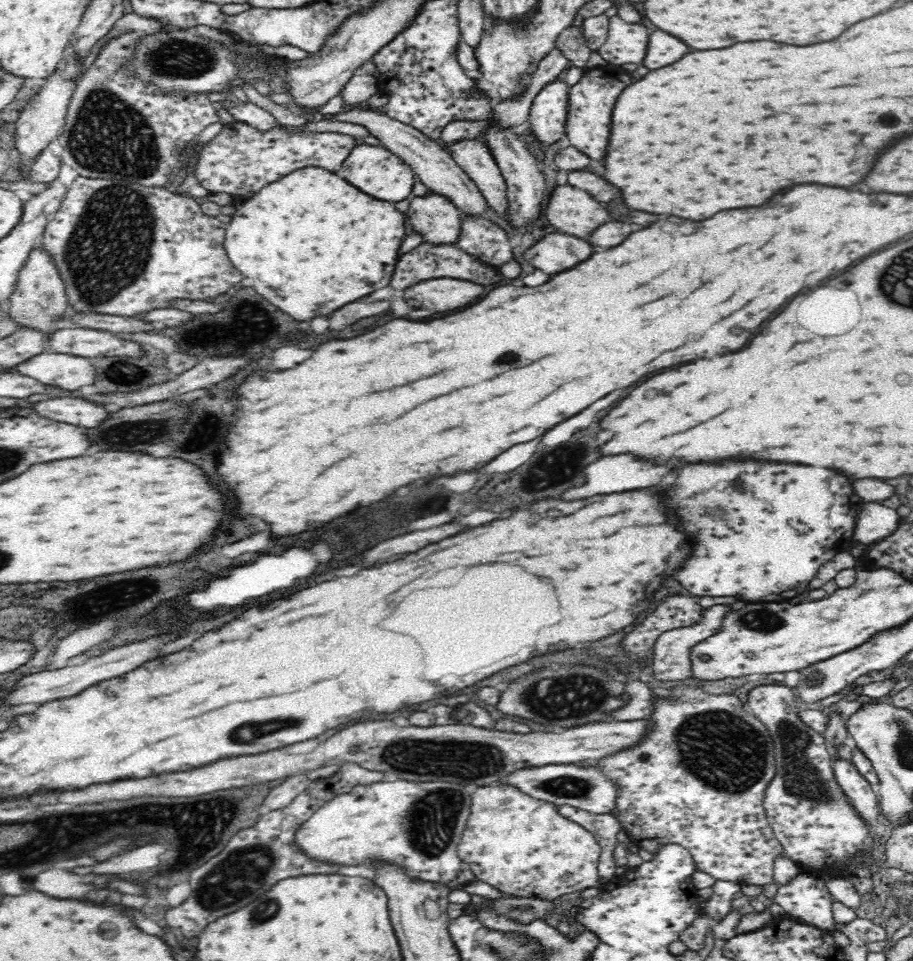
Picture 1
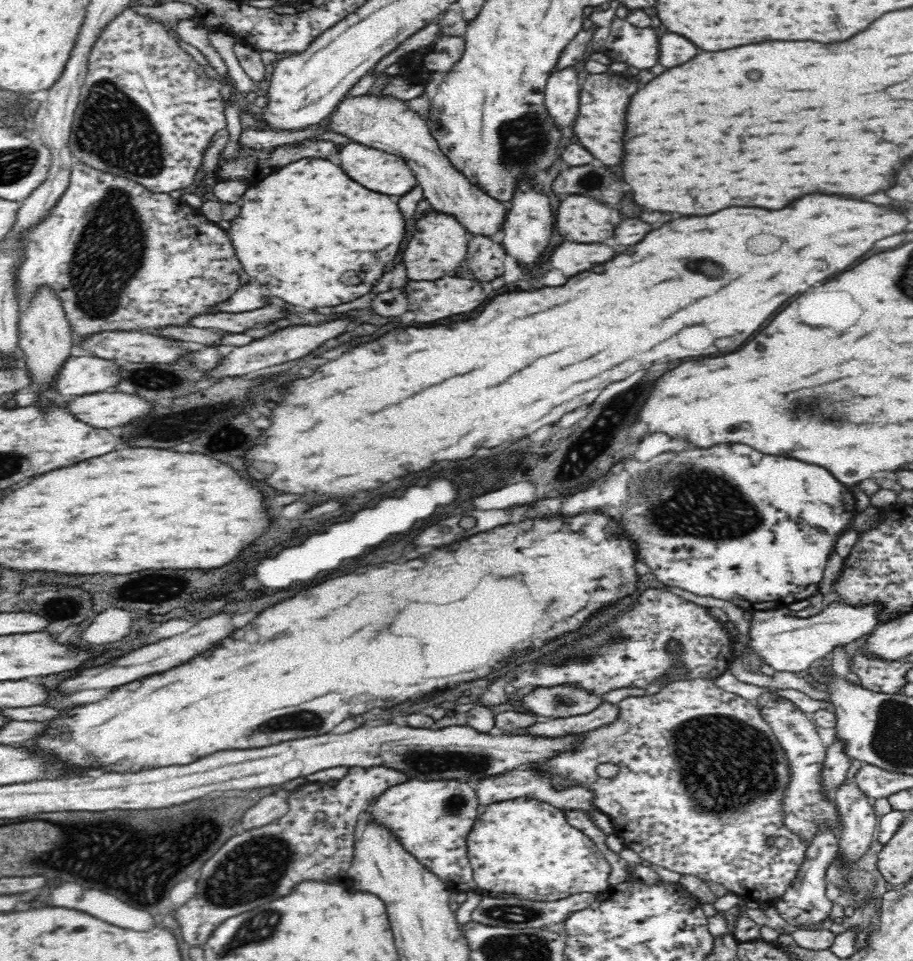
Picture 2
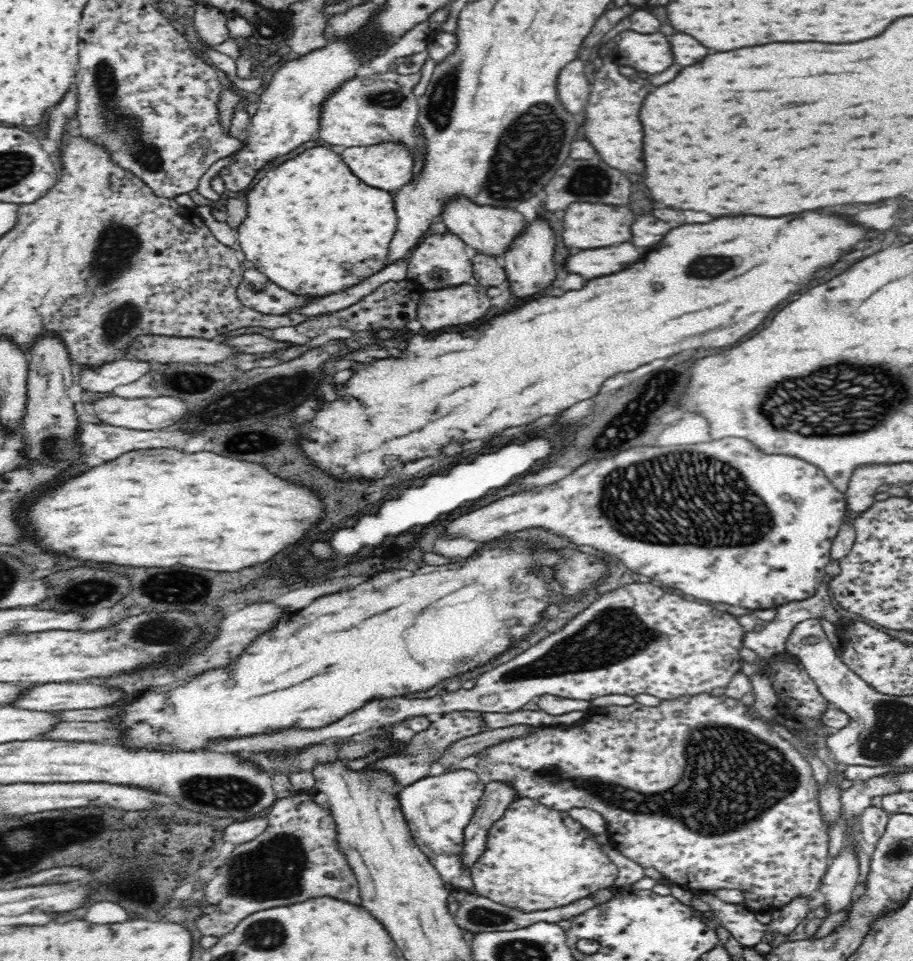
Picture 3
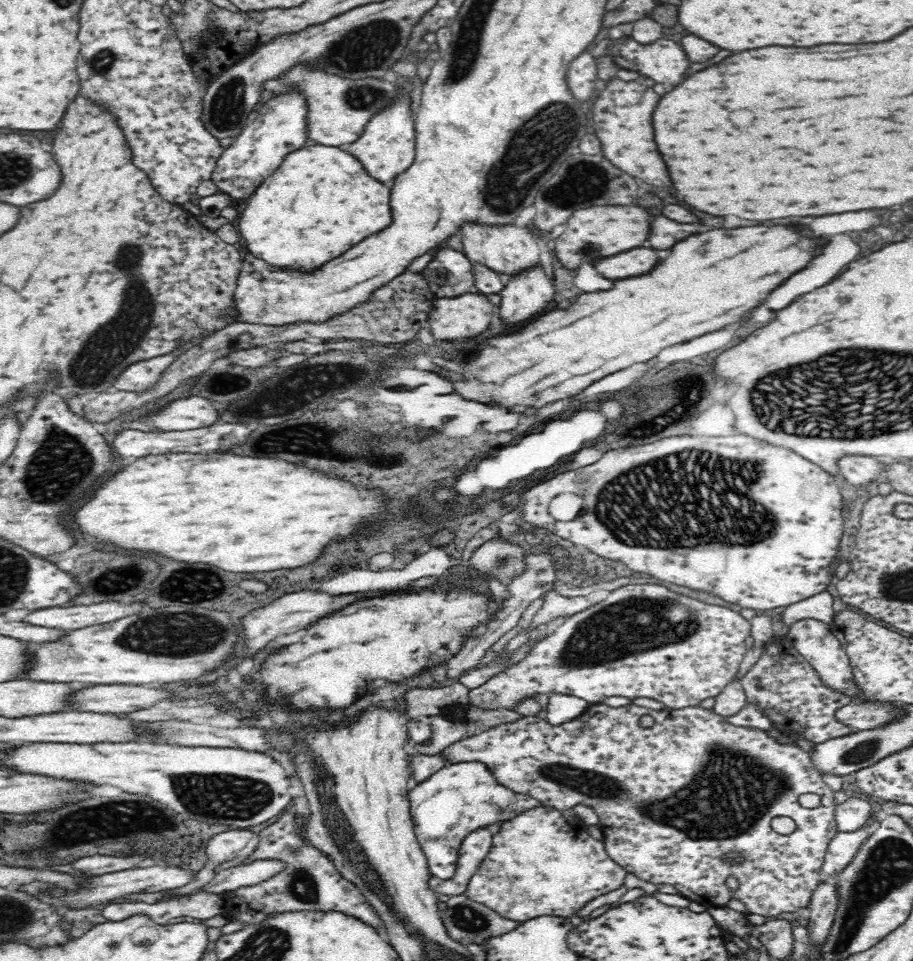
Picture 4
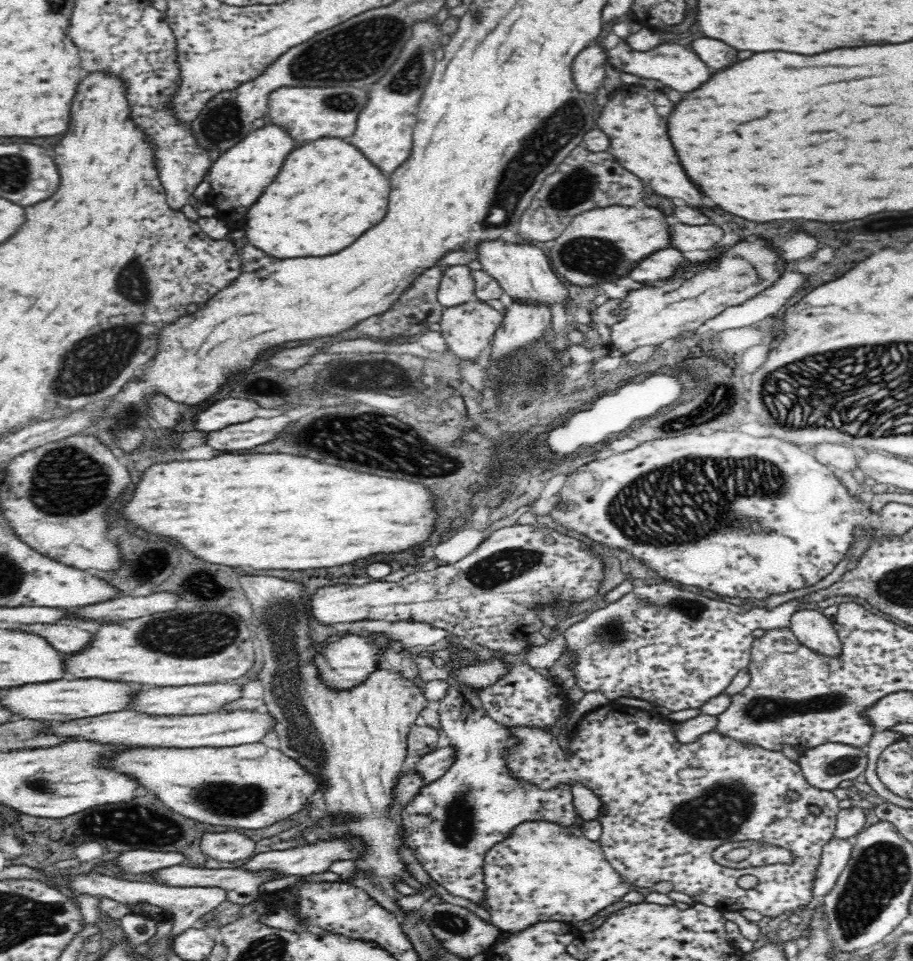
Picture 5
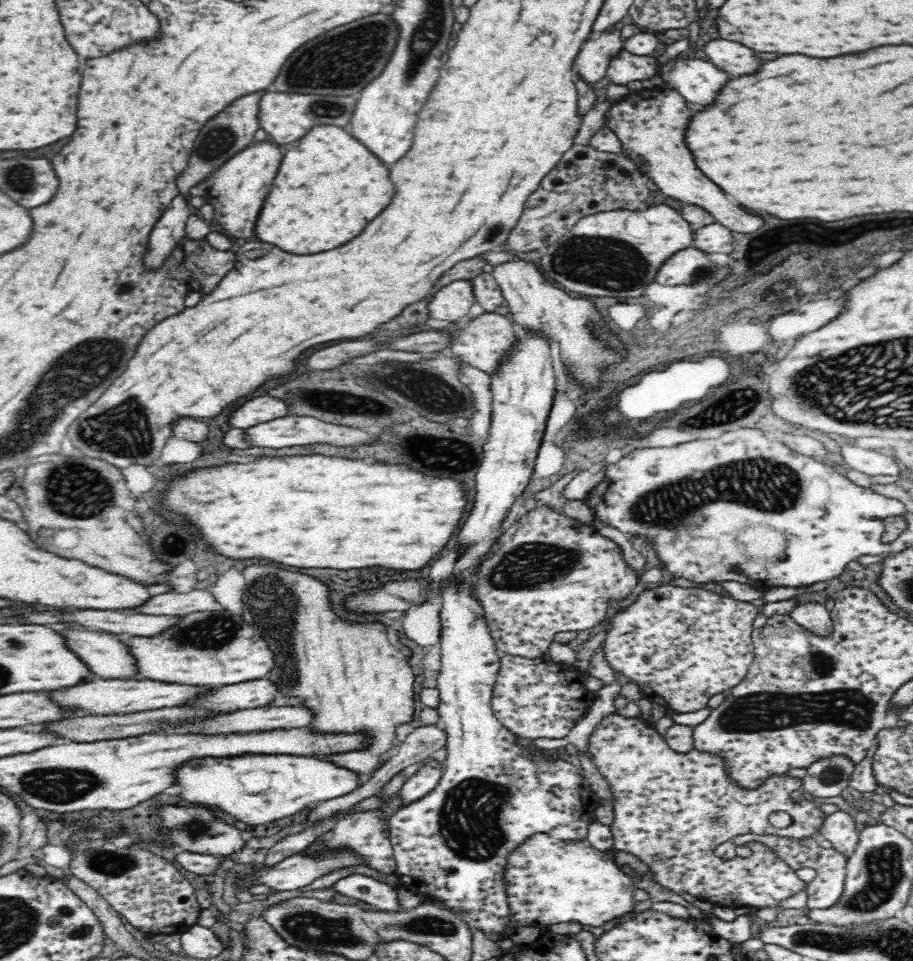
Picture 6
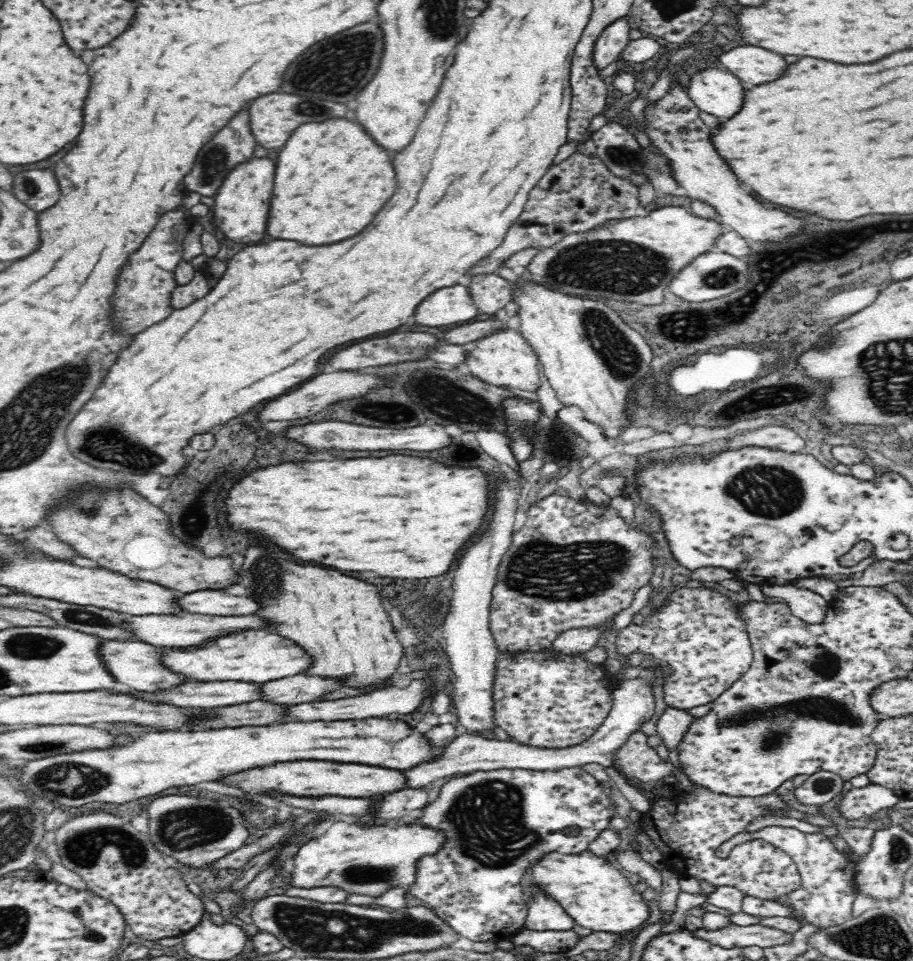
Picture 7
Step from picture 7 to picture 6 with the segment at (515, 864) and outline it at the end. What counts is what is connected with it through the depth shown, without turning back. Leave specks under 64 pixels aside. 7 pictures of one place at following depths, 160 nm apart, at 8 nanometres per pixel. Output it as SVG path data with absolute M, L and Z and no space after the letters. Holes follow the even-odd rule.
M524 330L524 334L520 334L515 339L513 346L509 349L509 352L504 355L504 358L498 362L496 370L490 372L491 379L491 391L493 394L492 400L492 418L491 426L489 428L488 436L484 441L484 460L476 472L476 494L474 494L474 506L468 514L468 520L464 522L462 530L460 530L460 546L464 546L464 552L462 558L455 564L453 570L453 578L455 578L443 592L443 603L441 606L440 620L442 625L442 638L441 638L441 666L438 670L437 676L437 688L439 690L439 704L437 711L439 714L439 725L441 725L443 731L446 733L446 750L447 758L444 762L443 773L440 777L439 783L434 787L434 790L430 790L429 794L426 794L423 798L412 802L410 805L403 806L401 810L398 810L394 816L390 817L390 829L392 832L389 834L389 839L392 843L394 859L396 859L396 865L398 870L396 875L402 885L405 885L408 890L417 892L422 897L430 898L431 900L440 901L444 904L445 908L458 913L458 910L464 910L460 915L462 920L468 923L468 926L472 926L472 929L479 928L482 932L488 934L491 932L498 934L511 933L514 929L511 929L510 924L510 909L508 909L508 901L506 901L506 891L504 891L504 874L505 867L507 866L506 859L510 852L522 844L528 837L532 837L537 833L548 833L552 838L558 841L568 842L574 840L584 840L588 832L588 825L597 822L596 808L600 804L600 799L588 784L583 780L581 770L576 766L559 758L551 758L551 756L545 755L539 748L532 746L528 741L522 740L516 736L513 732L510 732L492 712L490 707L490 698L492 698L492 688L494 688L494 682L496 682L496 676L498 676L498 670L500 668L500 659L496 655L496 647L494 647L494 639L490 637L490 631L488 631L488 625L486 621L482 619L482 609L480 609L480 603L478 603L470 593L470 586L472 586L472 578L474 578L474 570L480 566L482 562L482 554L486 554L490 550L490 546L496 542L496 538L502 534L504 528L502 528L502 520L506 516L508 510L512 508L516 502L516 498L526 490L526 484L530 482L530 474L532 474L532 468L534 468L534 460L536 460L536 452L538 452L538 446L540 446L540 440L542 440L542 434L544 434L544 424L546 424L546 418L550 414L552 408L552 400L554 400L554 390L556 390L556 380L554 378L554 371L552 370L552 358L550 350L550 340L544 333L540 331L528 331Z

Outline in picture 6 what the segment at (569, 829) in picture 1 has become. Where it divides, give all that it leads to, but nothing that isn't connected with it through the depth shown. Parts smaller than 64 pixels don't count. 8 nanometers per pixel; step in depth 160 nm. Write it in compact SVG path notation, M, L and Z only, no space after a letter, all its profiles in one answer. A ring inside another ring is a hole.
M537 833L526 838L522 844L518 844L504 860L507 866L502 879L504 879L508 909L510 909L508 925L511 929L522 926L546 929L558 923L580 923L597 927L607 920L630 912L635 902L633 892L636 888L632 877L625 875L622 869L619 869L610 852L592 847L586 839L568 843L555 840L548 833Z

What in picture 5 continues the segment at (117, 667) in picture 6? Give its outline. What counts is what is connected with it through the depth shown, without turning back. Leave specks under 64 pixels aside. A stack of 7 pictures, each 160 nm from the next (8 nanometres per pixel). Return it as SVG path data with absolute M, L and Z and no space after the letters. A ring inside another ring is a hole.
M54 623L54 624L2 624L3 628L8 630L22 630L28 634L40 634L46 638L52 648L60 650L60 653L78 652L86 644L90 644L90 632L82 628L72 626L71 624Z

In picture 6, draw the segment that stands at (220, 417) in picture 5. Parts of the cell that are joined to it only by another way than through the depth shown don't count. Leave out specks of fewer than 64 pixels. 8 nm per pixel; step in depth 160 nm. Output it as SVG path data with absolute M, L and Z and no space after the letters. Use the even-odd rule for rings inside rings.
M260 396L240 404L233 410L227 419L227 425L229 428L247 429L262 422L288 415L286 401Z

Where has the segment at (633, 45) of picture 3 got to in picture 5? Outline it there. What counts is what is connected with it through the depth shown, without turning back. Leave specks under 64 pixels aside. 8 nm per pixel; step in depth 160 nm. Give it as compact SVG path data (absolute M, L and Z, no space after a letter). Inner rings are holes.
M622 40L615 47L607 50L607 60L614 69L621 73L636 74L640 78L654 78L654 80L660 80L678 92L692 92L712 76L708 66L696 54L692 54L690 50L686 50L674 42L670 42L670 44L668 42L660 43L652 50L640 52L634 50L626 40Z

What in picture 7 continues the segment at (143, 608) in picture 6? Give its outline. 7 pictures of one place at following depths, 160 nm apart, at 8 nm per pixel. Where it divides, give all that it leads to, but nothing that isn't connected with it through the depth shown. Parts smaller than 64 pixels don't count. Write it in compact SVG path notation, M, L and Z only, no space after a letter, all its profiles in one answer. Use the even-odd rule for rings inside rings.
M199 590L177 599L178 610L218 616L244 616L254 614L256 602L245 596L231 596L218 590Z

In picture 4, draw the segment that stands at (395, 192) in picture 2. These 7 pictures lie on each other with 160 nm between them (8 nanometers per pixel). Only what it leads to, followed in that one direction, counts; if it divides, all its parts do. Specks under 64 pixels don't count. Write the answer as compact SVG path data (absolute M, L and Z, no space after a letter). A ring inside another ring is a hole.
M398 77L396 83L403 88L404 94L400 95L388 110L382 110L374 115L366 124L360 138L346 148L350 154L356 154L356 158L362 162L362 166L372 178L384 184L392 184L394 178L404 170L408 170L408 166L412 166L414 162L415 119L412 118L412 110L410 110L410 89L407 88L409 83L402 77Z

